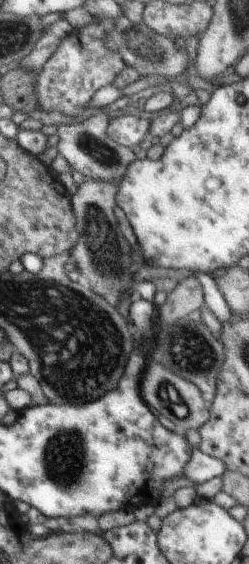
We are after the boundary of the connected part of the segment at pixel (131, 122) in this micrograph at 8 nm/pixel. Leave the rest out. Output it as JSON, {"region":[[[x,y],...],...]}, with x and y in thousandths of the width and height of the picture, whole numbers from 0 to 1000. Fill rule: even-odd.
{"region":[[[494,197],[446,207],[426,234],[442,245],[458,246],[458,252],[522,262],[578,248],[578,243],[598,236],[606,220],[606,213]]]}

